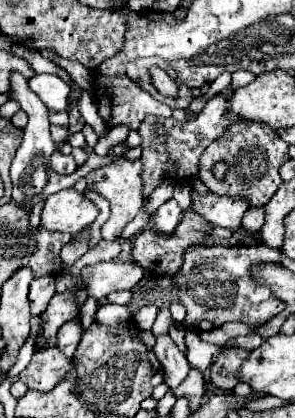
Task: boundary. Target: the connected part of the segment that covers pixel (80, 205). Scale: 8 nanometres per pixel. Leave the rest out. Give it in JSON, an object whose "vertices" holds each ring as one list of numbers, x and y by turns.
{"vertices":[[63,189,47,197,41,211,41,227,75,235,85,225,93,223,99,209,89,199,81,197,75,189]]}

